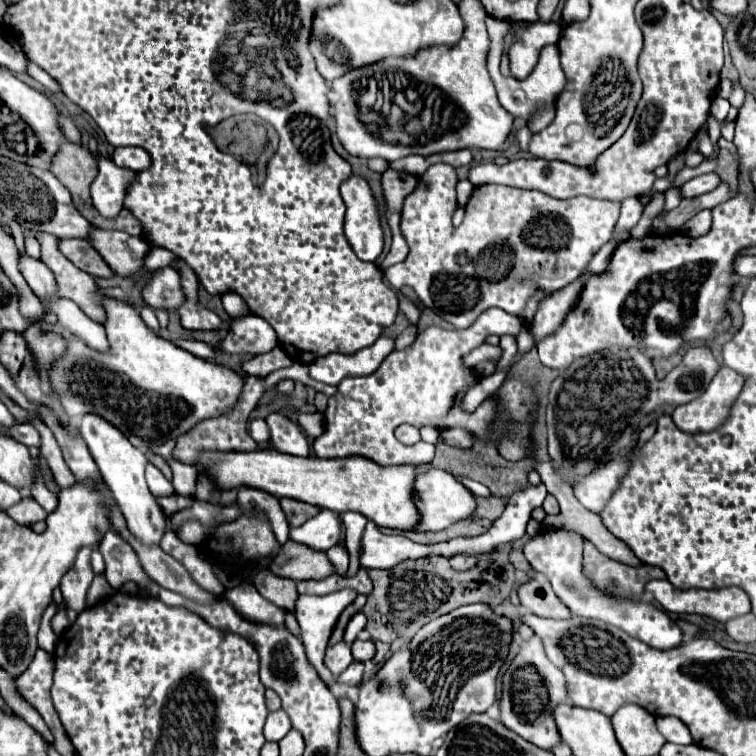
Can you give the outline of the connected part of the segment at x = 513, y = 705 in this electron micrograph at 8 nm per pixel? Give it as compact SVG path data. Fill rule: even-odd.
M539 637L527 639L521 645L515 659L509 663L507 671L503 673L503 689L499 699L501 723L509 727L513 733L527 739L529 743L541 749L551 749L553 745L561 743L561 737L553 721L553 709L565 699L567 699L567 693L565 693L563 673L545 657Z

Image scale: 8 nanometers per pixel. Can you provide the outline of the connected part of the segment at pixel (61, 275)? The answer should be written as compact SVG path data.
M41 233L41 259L47 261L49 269L53 269L55 283L57 283L57 297L67 297L75 301L85 315L89 315L93 321L103 323L105 311L101 305L101 295L95 291L97 285L91 275L79 271L69 259L61 255L57 249L57 237Z

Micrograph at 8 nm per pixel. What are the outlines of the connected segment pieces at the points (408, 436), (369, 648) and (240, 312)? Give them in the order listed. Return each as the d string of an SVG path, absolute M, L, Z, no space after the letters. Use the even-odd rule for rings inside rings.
M399 425L397 431L395 431L395 435L397 435L397 439L399 439L401 443L405 443L405 445L415 445L417 441L421 441L419 429L413 427L413 425Z
M355 641L353 645L351 645L351 651L353 651L353 659L355 661L369 661L369 659L373 659L373 655L375 655L375 645L373 645L373 641Z
M225 293L221 299L223 299L223 307L225 307L225 311L229 313L229 317L239 319L239 317L249 315L249 309L247 309L245 301L243 301L239 295L235 295L235 293Z

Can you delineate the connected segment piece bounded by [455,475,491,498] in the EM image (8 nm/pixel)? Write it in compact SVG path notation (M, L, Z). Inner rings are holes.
M455 475L455 477L457 477L457 479L459 479L464 484L464 486L467 487L474 495L482 496L485 498L491 495L489 489L481 483L466 477L461 477L461 475Z

